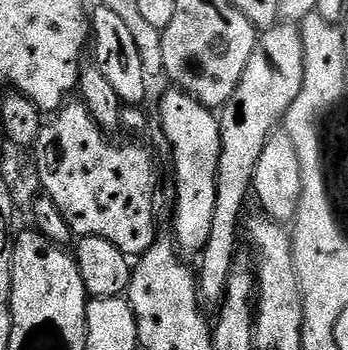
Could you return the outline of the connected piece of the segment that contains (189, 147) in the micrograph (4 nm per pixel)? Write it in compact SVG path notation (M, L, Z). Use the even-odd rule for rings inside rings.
M178 87L168 88L168 93L159 101L159 121L163 124L163 133L167 136L167 141L171 144L171 157L175 160L175 234L173 240L182 256L187 259L195 259L200 256L209 243L209 231L213 231L213 211L217 207L217 175L219 174L219 156L221 155L222 139L219 137L219 117L216 116L208 106L203 105L196 97L191 97Z

